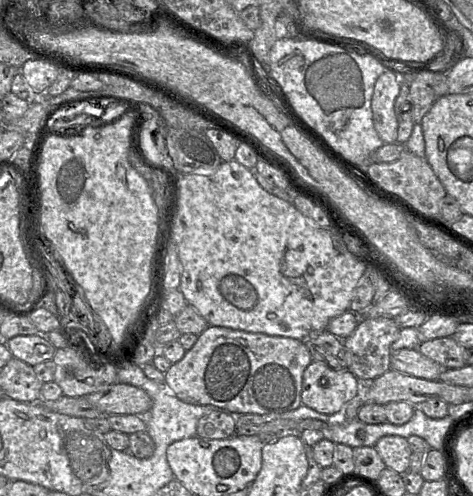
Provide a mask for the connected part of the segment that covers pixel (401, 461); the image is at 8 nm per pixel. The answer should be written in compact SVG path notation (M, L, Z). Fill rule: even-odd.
M397 435L384 436L377 441L374 448L387 468L398 474L409 470L412 449L407 438Z

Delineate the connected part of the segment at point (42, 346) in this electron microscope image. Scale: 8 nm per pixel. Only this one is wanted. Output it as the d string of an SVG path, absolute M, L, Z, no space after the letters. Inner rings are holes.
M17 335L6 341L13 357L35 366L47 360L52 360L56 348L44 336Z

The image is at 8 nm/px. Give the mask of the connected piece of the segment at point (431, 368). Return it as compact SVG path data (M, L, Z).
M417 348L391 350L390 366L393 370L427 380L438 380L440 374L448 369L422 355Z

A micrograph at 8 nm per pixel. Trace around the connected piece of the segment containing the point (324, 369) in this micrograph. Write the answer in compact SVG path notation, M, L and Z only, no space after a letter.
M313 360L303 373L301 402L319 413L340 416L361 385L349 370L334 370Z

